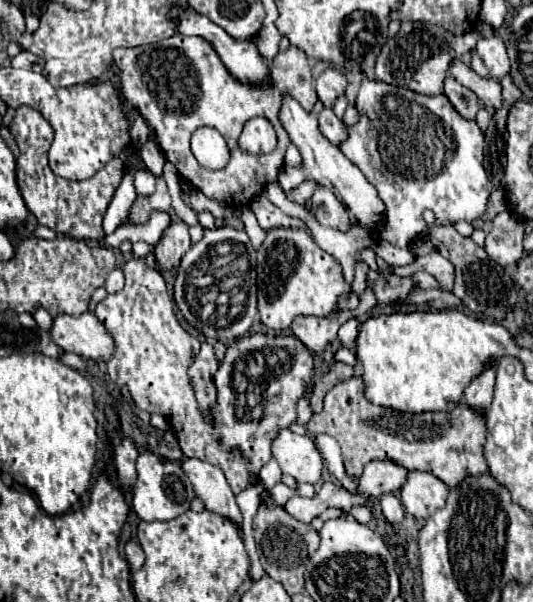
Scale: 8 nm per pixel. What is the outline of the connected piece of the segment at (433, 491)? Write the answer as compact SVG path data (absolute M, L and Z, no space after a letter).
M408 471L406 483L400 489L400 501L406 513L416 519L426 519L430 513L440 509L446 503L448 487L438 481L432 473Z

